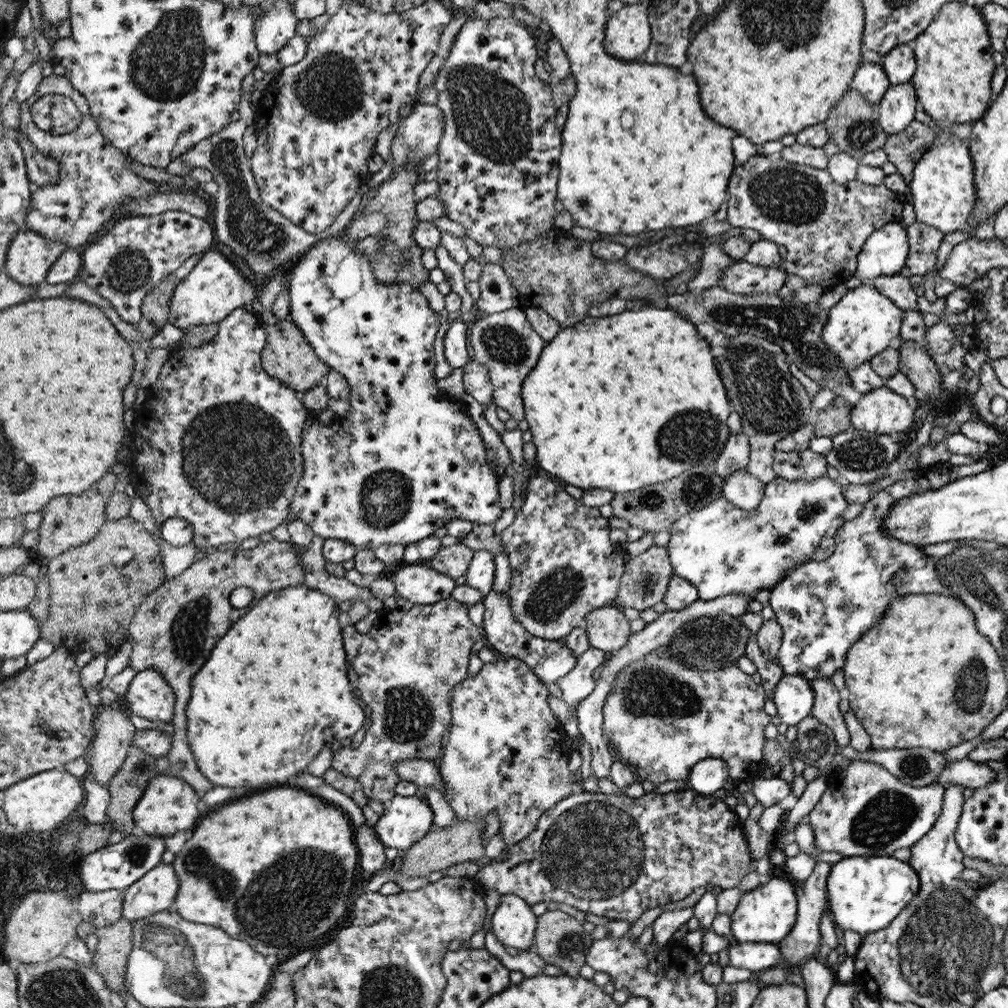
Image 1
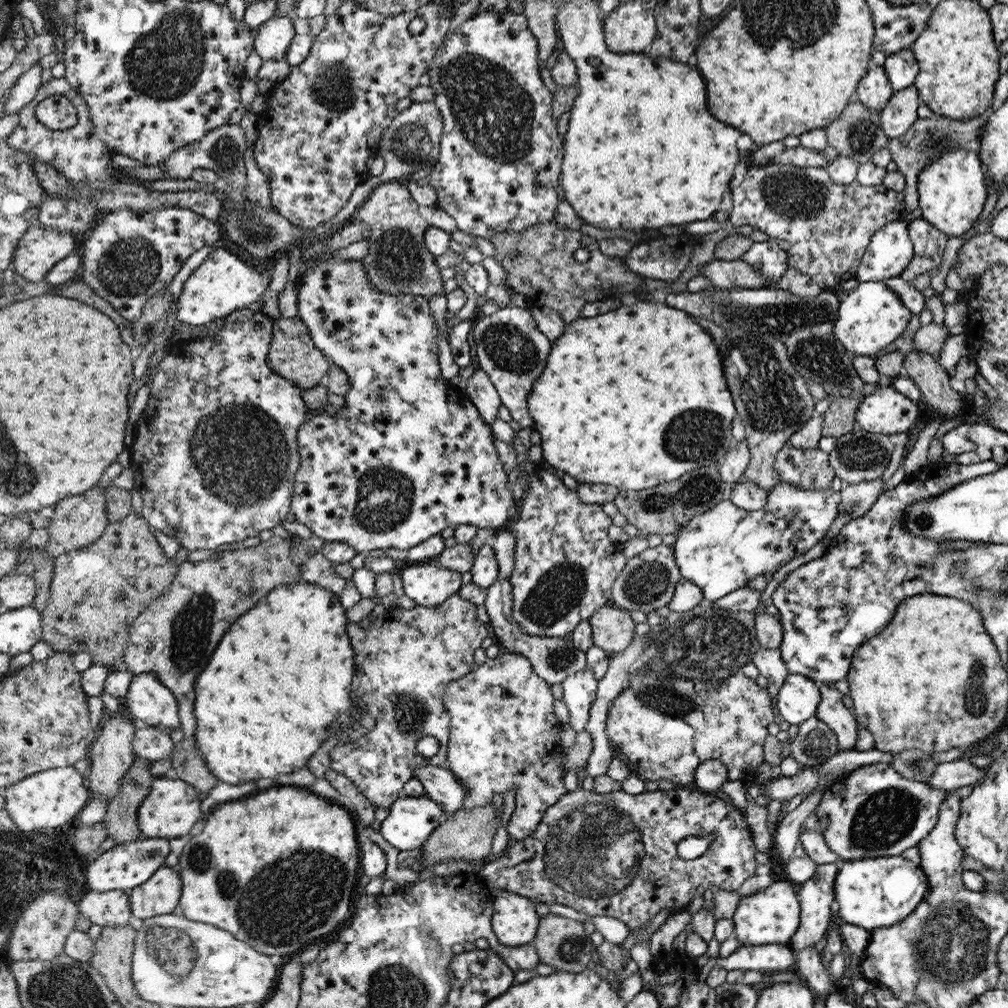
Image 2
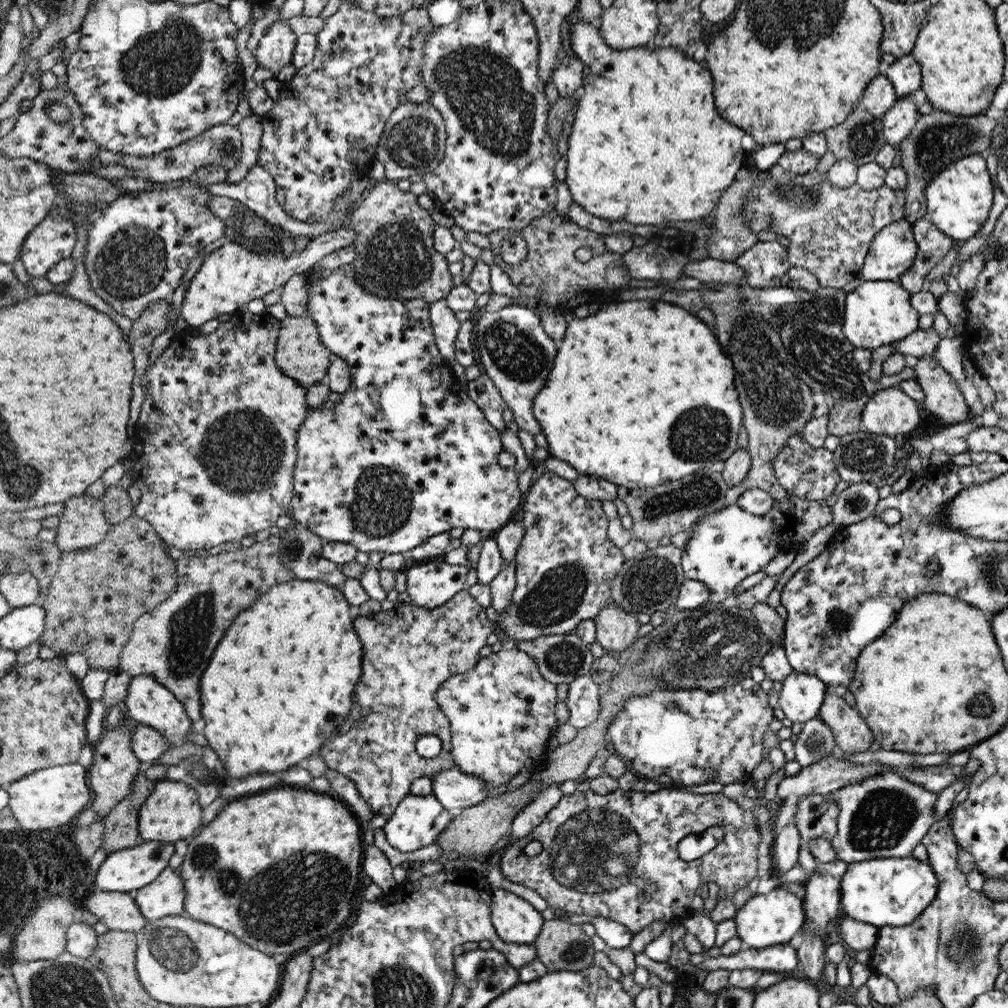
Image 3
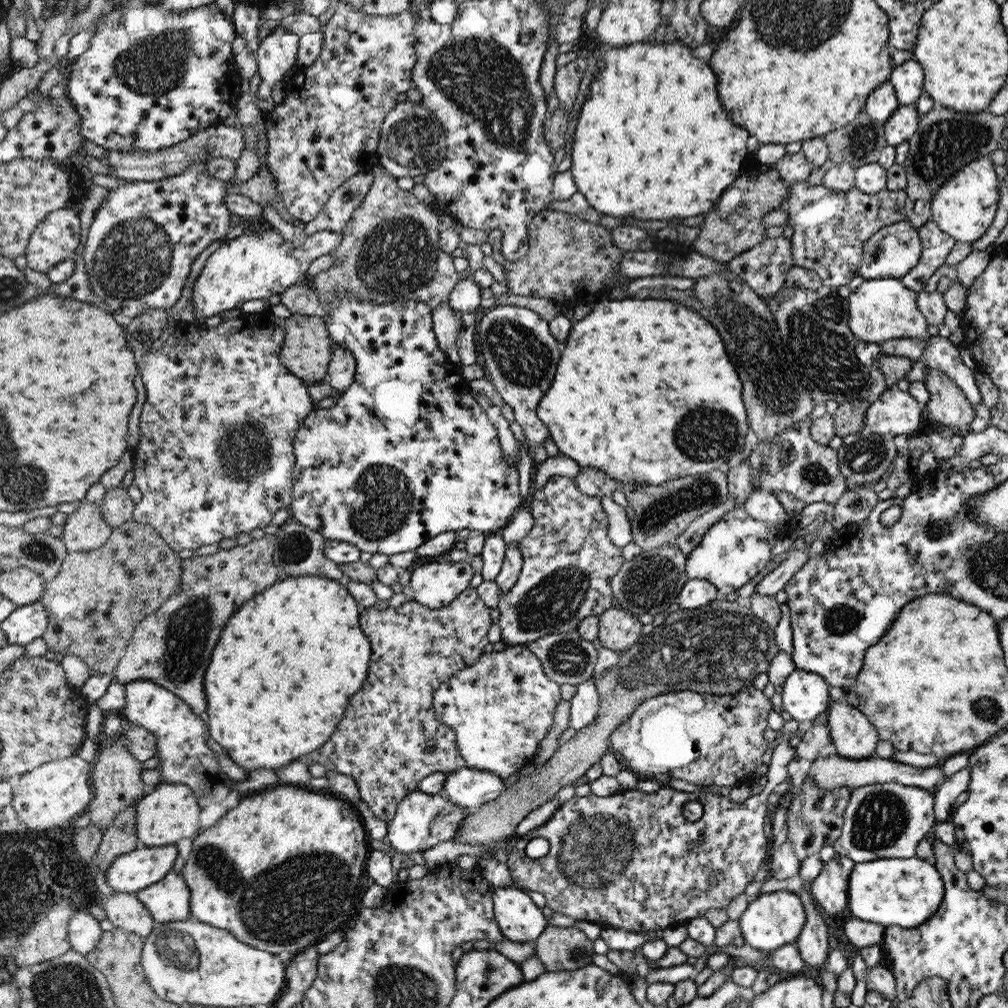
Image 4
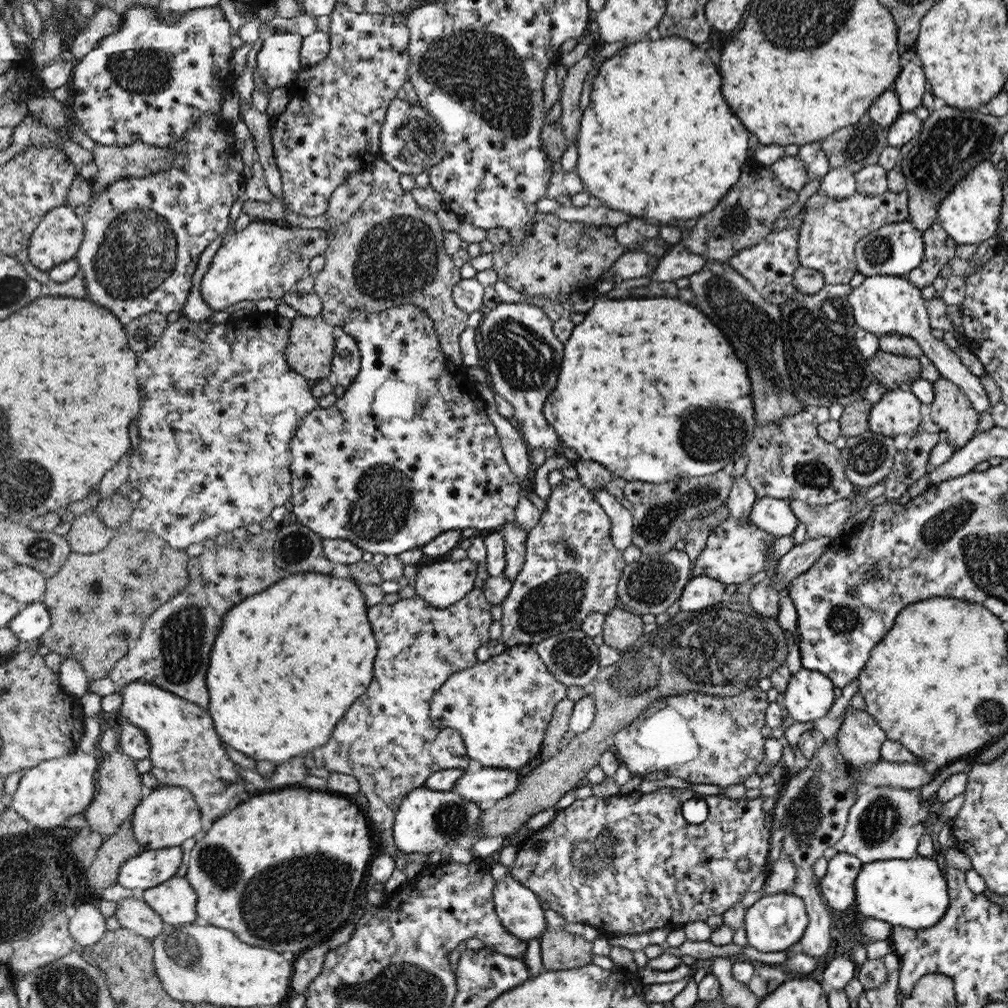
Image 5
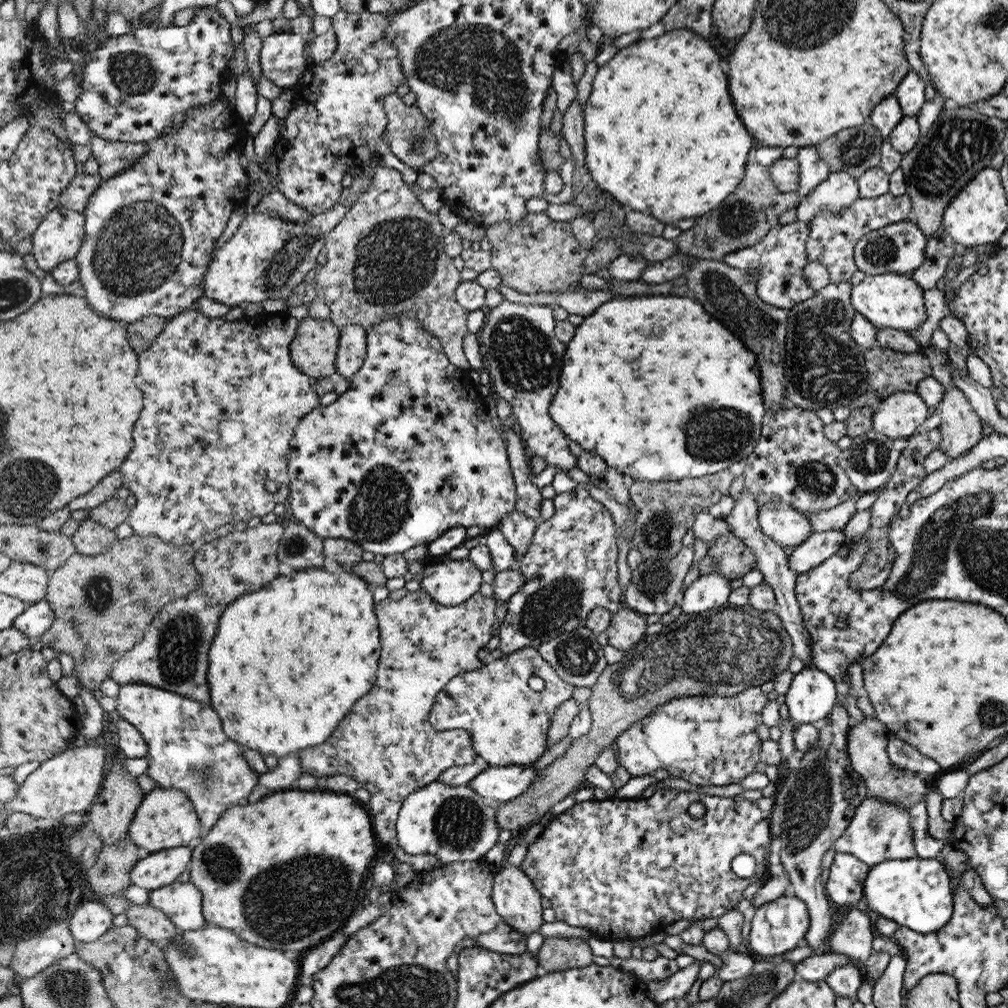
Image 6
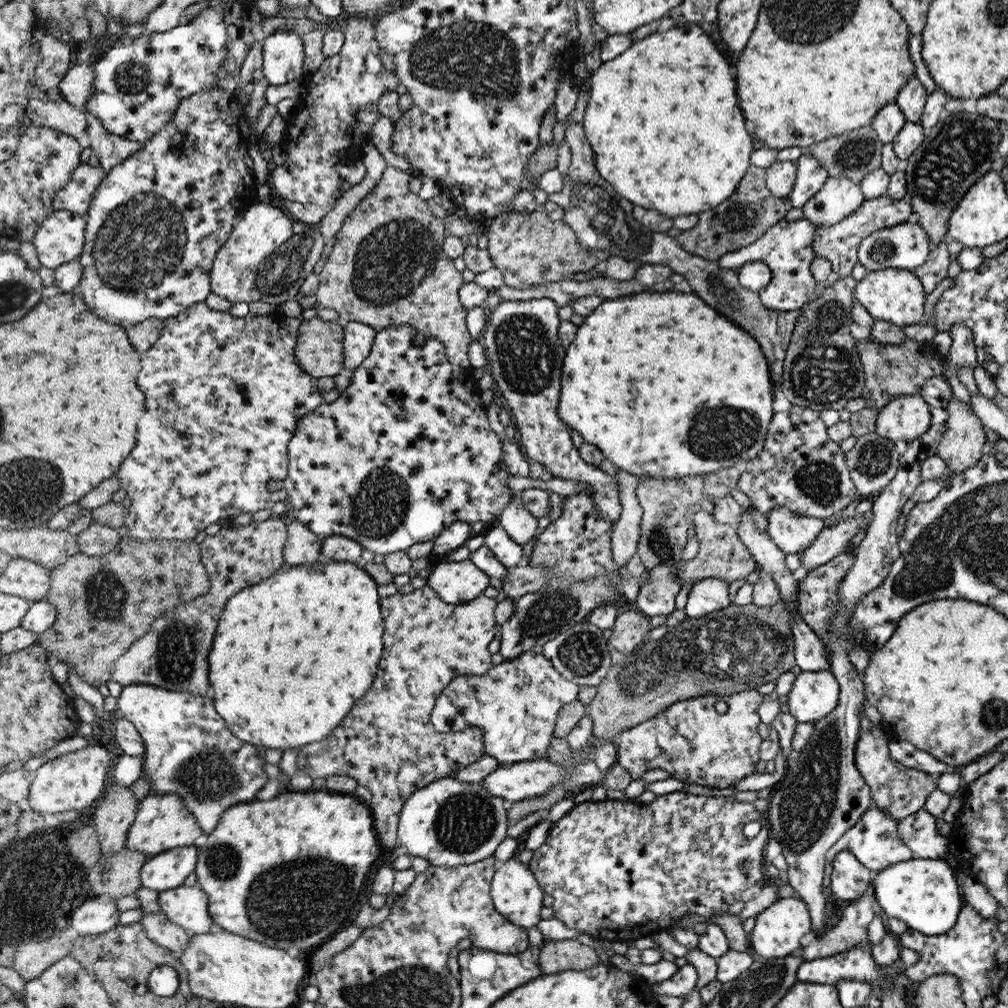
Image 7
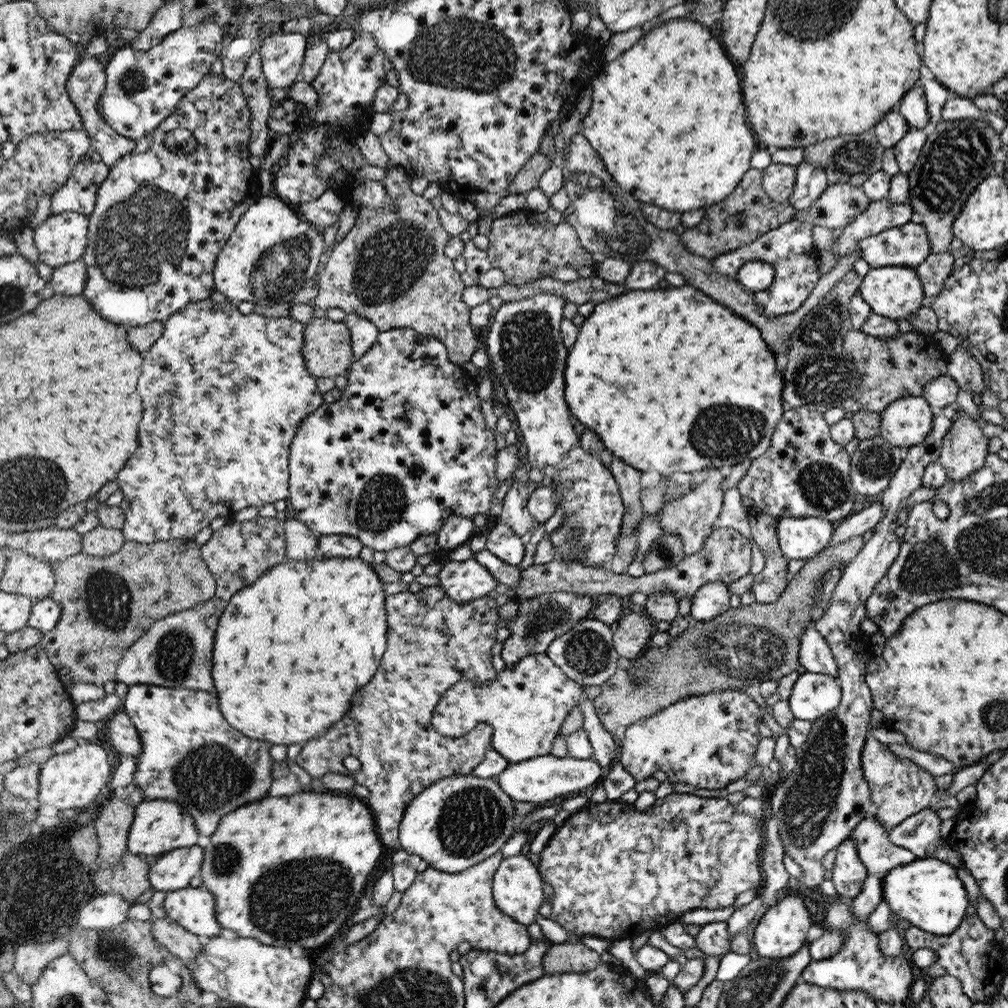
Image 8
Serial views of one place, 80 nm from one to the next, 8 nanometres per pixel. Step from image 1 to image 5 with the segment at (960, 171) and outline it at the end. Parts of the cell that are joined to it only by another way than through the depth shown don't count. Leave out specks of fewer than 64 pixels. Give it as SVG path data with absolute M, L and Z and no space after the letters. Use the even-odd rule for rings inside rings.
M981 162L966 178L944 198L938 208L938 224L957 244L977 246L996 234L1002 208L1002 184L1000 174L992 162Z

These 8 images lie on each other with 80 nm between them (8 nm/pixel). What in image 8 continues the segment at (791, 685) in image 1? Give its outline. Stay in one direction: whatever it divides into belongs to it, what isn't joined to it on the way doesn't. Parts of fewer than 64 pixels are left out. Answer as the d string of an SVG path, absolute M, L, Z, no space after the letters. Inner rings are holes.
M806 671L796 679L787 701L795 718L813 722L841 704L841 685L832 675Z

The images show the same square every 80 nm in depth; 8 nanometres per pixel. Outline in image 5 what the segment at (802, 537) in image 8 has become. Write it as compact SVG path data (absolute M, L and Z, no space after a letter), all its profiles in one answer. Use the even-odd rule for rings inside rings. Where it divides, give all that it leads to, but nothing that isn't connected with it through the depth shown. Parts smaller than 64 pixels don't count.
M757 496L751 508L750 521L774 540L783 536L794 536L798 526L797 515L793 513L789 501L772 497Z

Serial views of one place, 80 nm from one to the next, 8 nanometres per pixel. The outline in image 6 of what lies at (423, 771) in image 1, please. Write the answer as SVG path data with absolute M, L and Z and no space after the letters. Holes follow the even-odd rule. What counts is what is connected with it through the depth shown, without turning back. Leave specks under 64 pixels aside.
M533 765L494 766L478 773L467 785L480 796L505 803L529 791L540 771Z

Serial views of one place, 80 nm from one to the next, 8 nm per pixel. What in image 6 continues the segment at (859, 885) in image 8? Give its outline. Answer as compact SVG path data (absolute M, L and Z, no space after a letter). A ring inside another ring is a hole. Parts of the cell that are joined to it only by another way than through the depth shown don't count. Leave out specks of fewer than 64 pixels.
M836 853L826 882L830 901L838 906L854 907L864 898L870 867L853 854Z

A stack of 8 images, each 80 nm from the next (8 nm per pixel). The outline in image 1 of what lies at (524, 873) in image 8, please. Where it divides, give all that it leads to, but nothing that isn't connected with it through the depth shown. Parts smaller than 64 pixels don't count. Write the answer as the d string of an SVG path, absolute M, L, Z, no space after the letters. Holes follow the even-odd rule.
M502 895L491 918L492 934L512 953L528 951L534 944L536 914L526 900L517 895Z

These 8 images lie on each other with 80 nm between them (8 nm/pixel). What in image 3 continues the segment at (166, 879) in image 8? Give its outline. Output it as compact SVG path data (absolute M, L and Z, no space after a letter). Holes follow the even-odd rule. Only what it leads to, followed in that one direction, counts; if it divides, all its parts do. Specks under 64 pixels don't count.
M143 841L138 846L113 852L105 859L98 871L95 881L97 889L108 892L135 893L152 885L169 868L169 860L174 854L174 849L171 842Z

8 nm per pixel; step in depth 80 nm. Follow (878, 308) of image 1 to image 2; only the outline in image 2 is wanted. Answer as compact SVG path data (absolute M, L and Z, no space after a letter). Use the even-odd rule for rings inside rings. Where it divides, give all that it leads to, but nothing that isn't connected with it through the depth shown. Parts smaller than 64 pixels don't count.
M861 282L840 301L832 332L853 356L872 357L904 332L912 315L909 307L884 282Z

